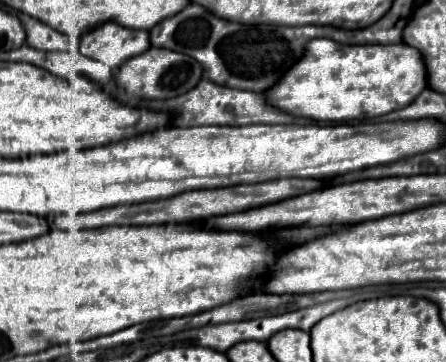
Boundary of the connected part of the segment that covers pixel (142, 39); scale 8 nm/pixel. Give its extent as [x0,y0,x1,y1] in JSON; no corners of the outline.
[81,23,151,67]

